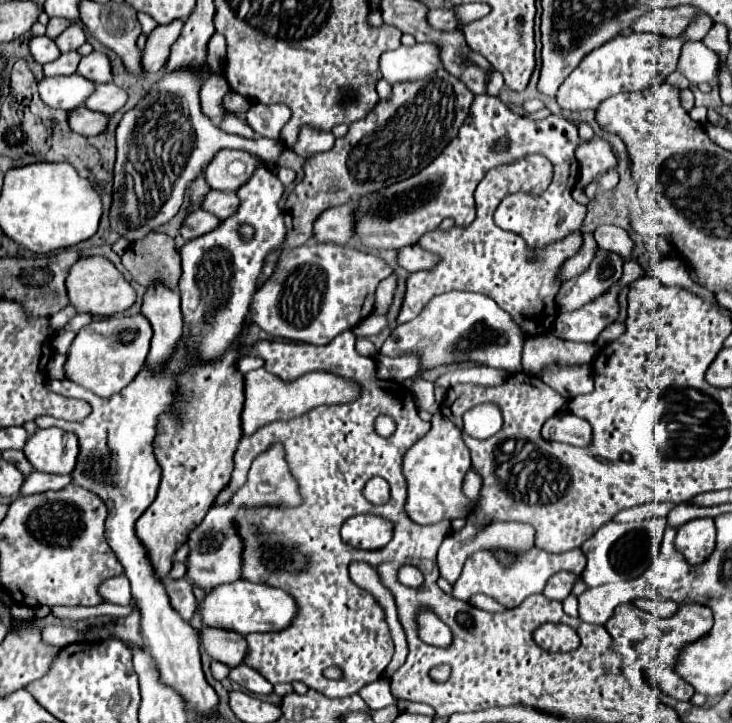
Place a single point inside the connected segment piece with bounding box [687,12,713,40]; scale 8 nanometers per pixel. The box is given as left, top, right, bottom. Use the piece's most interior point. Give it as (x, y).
(701, 27)

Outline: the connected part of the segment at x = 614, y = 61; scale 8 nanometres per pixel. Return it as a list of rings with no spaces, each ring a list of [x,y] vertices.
[[[657,34],[617,36],[581,60],[581,64],[559,86],[557,102],[565,110],[595,110],[605,98],[615,94],[639,92],[661,84],[671,72],[675,72],[683,44],[685,38],[665,38]]]

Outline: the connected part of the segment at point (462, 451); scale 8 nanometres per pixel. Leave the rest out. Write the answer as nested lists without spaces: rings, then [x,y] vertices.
[[[435,412],[433,416],[431,430],[403,456],[403,472],[409,484],[405,512],[415,524],[437,524],[441,520],[453,522],[457,518],[465,518],[473,506],[461,490],[465,474],[471,468],[471,456],[463,442],[463,434],[441,412]]]

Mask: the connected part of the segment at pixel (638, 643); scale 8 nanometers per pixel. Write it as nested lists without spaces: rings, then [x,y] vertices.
[[[621,604],[615,608],[609,622],[605,622],[605,628],[613,638],[613,646],[623,656],[625,664],[631,668],[639,668],[651,686],[659,686],[667,696],[673,696],[677,700],[691,700],[691,696],[695,694],[693,686],[675,672],[677,658],[687,644],[705,636],[711,626],[711,610],[699,604],[681,604],[679,612],[671,618],[657,618],[633,604]]]

